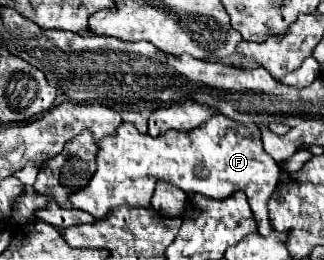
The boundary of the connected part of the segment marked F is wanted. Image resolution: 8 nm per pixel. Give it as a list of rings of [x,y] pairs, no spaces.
[[[214,114],[210,120],[206,120],[204,124],[200,124],[198,128],[194,128],[190,132],[168,130],[166,134],[152,138],[148,134],[142,136],[130,122],[122,122],[122,126],[118,126],[114,136],[102,138],[102,142],[98,142],[98,170],[94,172],[92,180],[82,190],[70,194],[68,200],[70,200],[72,208],[84,210],[84,212],[92,214],[94,218],[102,218],[116,206],[150,206],[150,198],[154,194],[154,186],[158,180],[166,180],[184,192],[198,192],[198,194],[204,194],[214,200],[222,200],[234,192],[244,192],[248,198],[252,216],[258,224],[258,234],[266,236],[272,230],[266,204],[268,204],[270,194],[276,188],[280,168],[264,152],[262,140],[260,140],[260,134],[256,128],[250,128],[250,130],[246,130],[246,136],[240,136],[236,132],[236,126],[242,126],[242,124],[234,122],[230,118],[224,118],[222,114]]]

